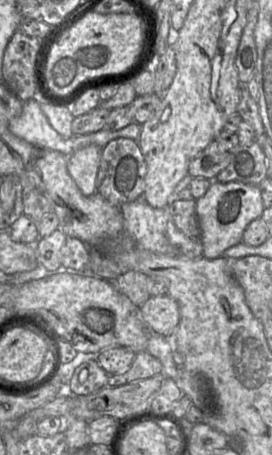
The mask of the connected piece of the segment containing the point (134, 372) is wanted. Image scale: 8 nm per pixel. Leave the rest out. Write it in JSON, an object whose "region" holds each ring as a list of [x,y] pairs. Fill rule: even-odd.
{"region":[[[147,351],[137,352],[131,365],[122,372],[111,374],[107,386],[121,386],[162,373],[161,362]]]}

